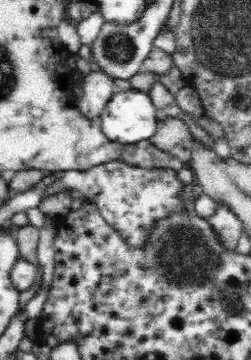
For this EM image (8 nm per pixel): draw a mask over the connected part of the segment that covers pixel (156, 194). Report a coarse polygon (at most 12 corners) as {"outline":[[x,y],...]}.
{"outline":[[100,163],[62,171],[42,199],[79,190],[132,246],[184,210],[176,171]]}

